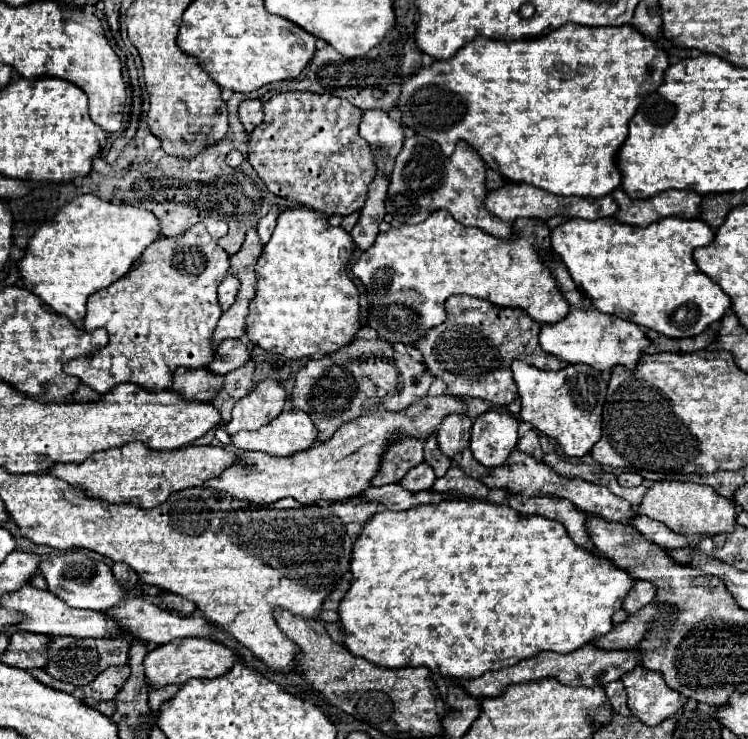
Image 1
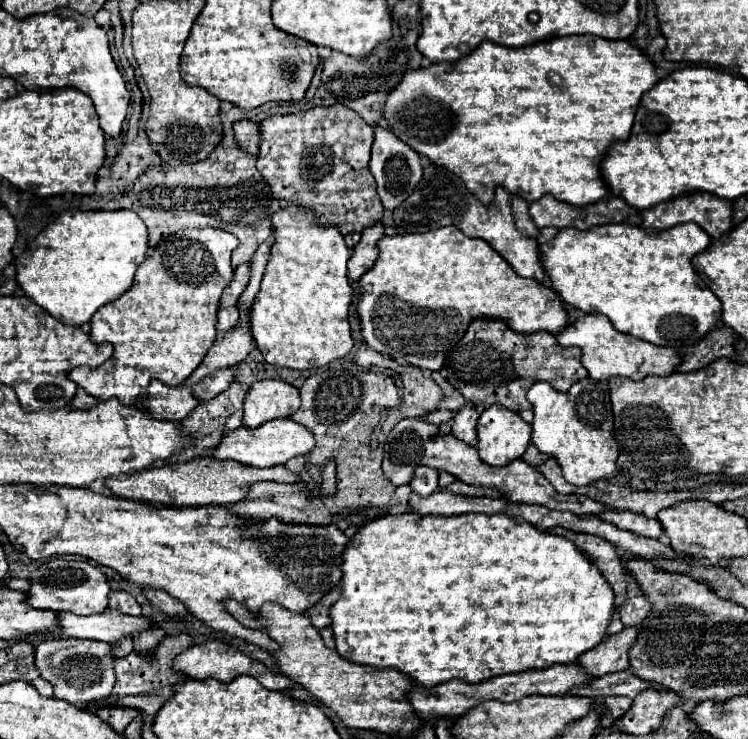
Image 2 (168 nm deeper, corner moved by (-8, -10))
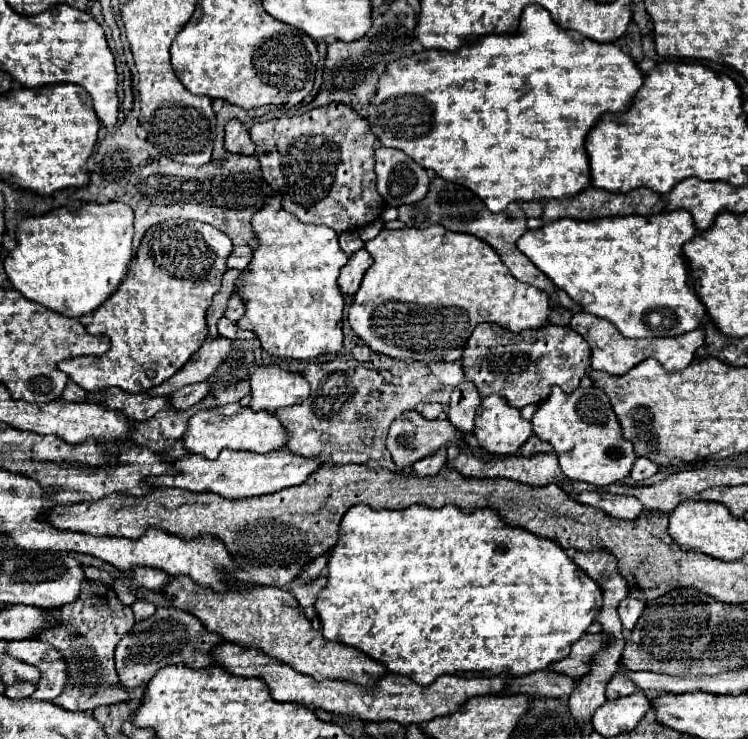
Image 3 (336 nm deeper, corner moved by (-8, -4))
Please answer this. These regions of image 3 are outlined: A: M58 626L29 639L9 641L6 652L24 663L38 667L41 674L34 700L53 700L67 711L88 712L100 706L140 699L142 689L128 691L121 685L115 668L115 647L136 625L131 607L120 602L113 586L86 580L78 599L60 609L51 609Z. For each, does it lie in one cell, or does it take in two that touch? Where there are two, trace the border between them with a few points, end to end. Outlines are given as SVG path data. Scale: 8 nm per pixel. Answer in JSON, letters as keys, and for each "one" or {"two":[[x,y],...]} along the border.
{"A":{"two":[[37,635],[39,639],[49,642],[66,662],[68,676],[65,687],[53,700]]}}

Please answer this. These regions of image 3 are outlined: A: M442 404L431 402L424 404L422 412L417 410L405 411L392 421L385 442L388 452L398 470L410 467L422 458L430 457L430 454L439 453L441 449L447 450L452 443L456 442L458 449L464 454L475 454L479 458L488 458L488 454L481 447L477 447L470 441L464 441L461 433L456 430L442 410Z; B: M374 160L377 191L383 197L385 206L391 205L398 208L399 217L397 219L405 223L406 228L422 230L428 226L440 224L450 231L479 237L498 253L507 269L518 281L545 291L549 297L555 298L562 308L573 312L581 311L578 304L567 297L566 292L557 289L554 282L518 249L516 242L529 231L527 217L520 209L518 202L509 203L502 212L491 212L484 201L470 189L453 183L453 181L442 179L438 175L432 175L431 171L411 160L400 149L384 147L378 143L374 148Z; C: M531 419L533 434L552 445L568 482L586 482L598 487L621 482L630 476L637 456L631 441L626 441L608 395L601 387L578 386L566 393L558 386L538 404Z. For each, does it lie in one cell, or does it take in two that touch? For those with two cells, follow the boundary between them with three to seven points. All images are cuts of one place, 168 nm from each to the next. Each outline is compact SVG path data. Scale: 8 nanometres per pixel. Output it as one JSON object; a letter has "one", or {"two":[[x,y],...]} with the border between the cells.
{"A":{"two":[[420,413],[431,419],[444,416]]},"B":{"two":[[432,175],[425,194],[419,200],[413,203],[400,204],[397,207]]},"C":"one"}

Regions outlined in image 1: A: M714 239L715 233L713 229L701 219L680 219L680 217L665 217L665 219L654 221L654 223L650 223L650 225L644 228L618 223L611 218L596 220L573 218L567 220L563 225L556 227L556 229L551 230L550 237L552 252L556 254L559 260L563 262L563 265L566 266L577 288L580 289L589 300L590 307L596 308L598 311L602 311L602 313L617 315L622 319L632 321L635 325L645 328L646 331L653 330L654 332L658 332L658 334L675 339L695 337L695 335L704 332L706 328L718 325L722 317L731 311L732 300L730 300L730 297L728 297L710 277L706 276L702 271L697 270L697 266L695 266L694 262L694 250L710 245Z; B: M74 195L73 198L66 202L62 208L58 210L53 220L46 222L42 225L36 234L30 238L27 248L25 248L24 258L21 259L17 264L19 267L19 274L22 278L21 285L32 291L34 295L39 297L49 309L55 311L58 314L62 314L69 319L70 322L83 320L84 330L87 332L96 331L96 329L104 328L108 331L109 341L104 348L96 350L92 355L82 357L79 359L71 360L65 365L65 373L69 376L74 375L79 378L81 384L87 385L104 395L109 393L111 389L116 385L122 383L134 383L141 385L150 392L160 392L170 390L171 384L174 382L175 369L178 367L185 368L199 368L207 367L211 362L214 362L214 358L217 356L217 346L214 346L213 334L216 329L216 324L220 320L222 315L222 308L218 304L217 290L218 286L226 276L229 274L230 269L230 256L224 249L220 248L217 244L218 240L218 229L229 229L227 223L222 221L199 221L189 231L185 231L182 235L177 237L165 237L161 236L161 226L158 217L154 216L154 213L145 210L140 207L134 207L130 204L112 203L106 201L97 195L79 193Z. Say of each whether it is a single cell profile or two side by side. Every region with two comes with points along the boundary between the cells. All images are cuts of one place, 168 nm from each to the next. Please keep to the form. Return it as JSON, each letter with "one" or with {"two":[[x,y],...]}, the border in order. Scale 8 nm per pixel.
{"A":"one","B":{"two":[[161,236],[141,254],[124,276],[88,298],[83,319]]}}

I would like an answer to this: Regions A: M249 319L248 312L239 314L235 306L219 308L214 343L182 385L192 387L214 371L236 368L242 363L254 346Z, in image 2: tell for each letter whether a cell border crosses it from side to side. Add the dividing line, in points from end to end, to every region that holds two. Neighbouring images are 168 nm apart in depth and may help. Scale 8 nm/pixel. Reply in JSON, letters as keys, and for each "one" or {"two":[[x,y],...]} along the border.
{"A":{"two":[[240,314],[237,326],[229,330],[219,330],[217,332]]}}

